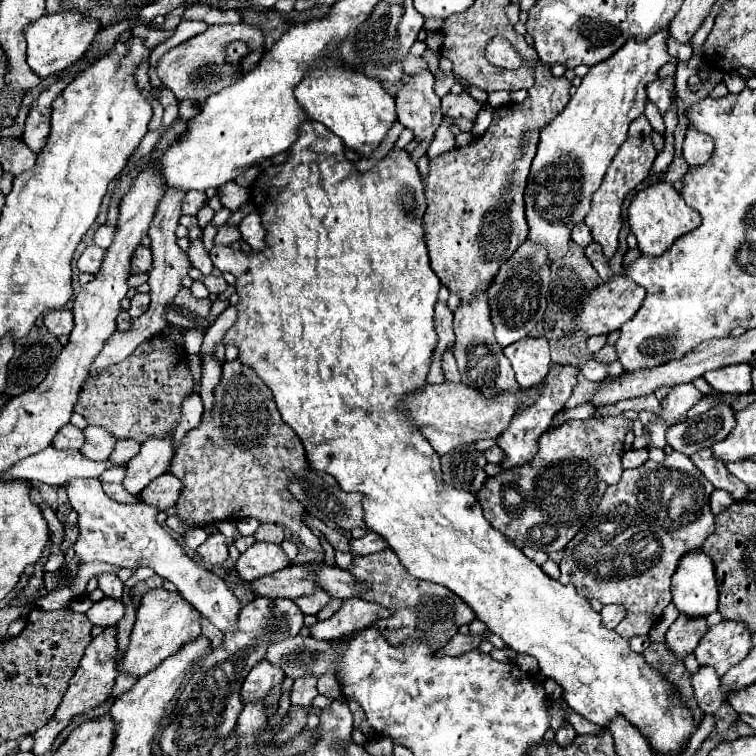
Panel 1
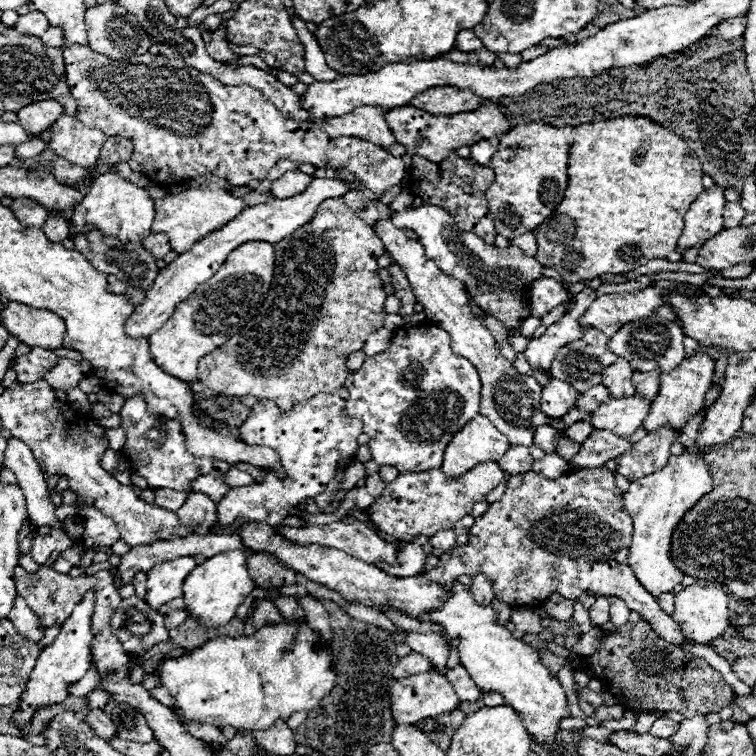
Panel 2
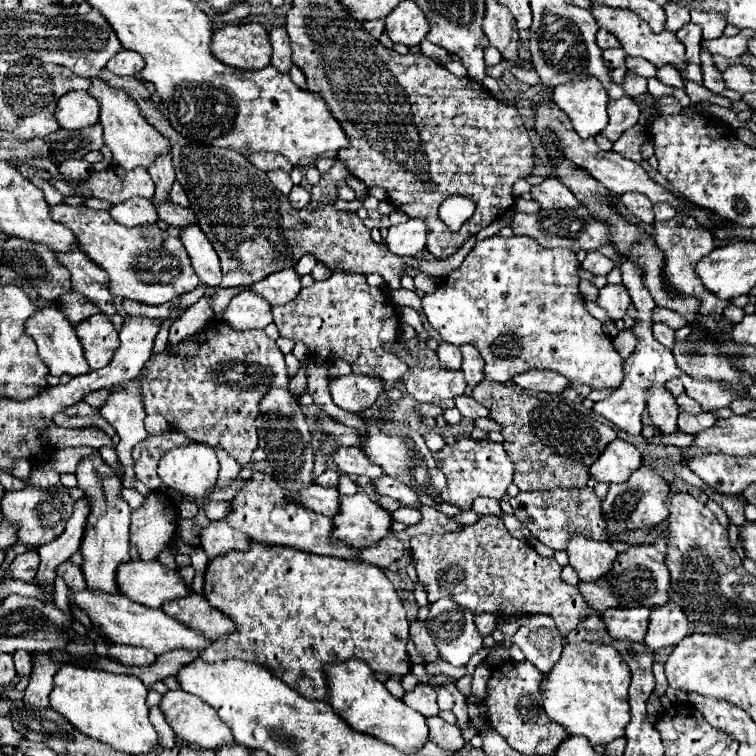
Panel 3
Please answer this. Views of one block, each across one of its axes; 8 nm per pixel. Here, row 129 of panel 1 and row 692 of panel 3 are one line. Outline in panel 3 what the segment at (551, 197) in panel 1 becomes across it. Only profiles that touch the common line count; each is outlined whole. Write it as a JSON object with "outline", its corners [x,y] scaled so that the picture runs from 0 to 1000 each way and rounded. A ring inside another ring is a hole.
{"outline":[[[788,849],[749,852],[717,907],[720,939],[728,952],[743,958],[757,974],[775,974],[783,987],[807,984],[825,974],[825,960],[833,952],[831,907],[833,884],[817,860]]]}

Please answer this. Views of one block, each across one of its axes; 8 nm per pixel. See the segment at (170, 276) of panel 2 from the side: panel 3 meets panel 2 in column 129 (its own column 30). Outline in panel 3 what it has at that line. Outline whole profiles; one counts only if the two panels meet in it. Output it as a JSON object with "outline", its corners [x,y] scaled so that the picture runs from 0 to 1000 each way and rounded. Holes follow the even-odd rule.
{"outline":[[[53,405],[48,418],[42,418],[37,423],[34,439],[48,450],[50,468],[61,479],[61,484],[66,487],[69,497],[82,497],[82,495],[108,497],[108,495],[119,492],[114,476],[111,476],[103,444],[98,439],[98,434],[90,429],[90,423],[85,423],[85,415],[79,413],[79,407],[74,407],[74,405]]]}

